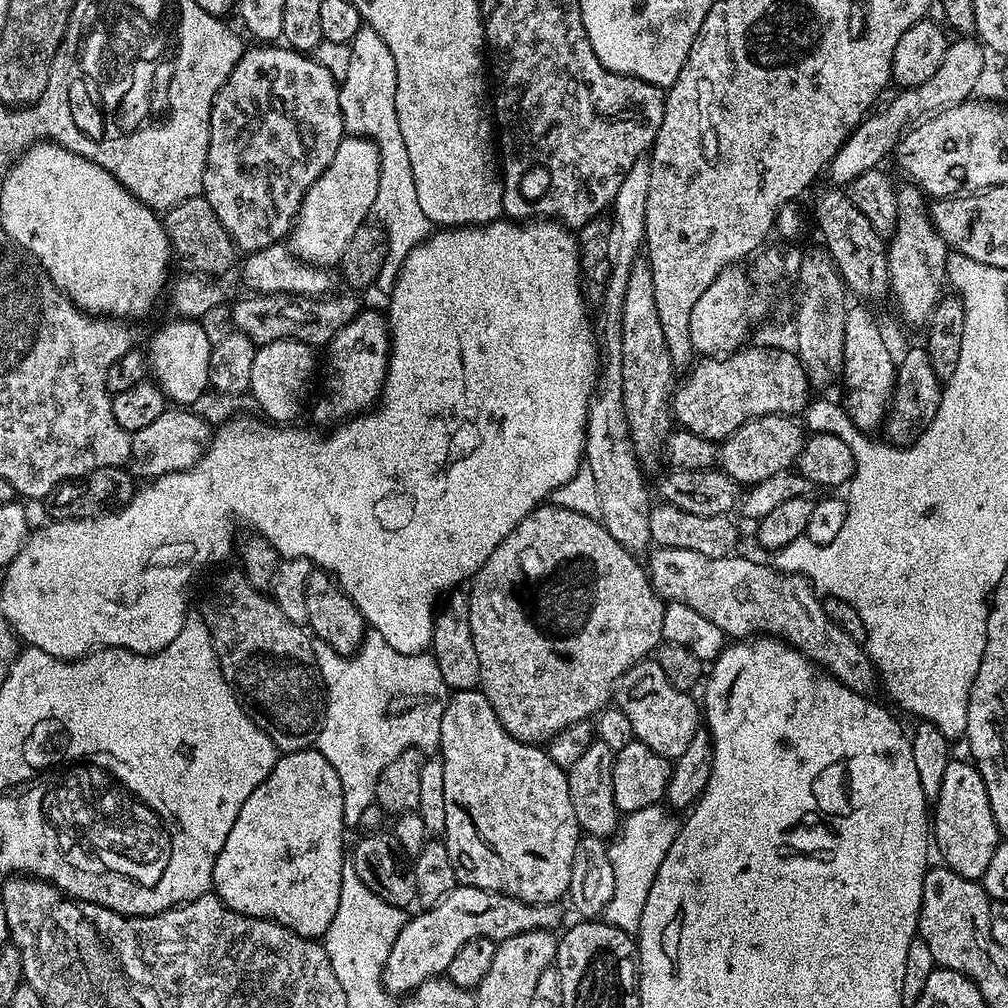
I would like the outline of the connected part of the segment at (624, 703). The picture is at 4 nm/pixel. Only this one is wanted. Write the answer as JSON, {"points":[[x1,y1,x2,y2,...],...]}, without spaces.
{"points":[[645,658,640,660,630,670,626,670,626,674,622,674,622,678,616,682,614,689,614,704,622,710,622,714,626,714,626,718,630,721,630,730,635,739,641,740,646,746,650,746,650,750,654,750,654,754,664,756,670,762,678,759,680,754,685,753,686,748,694,744,697,739,696,731,702,728,702,708,698,703,695,695,678,690,674,686,670,686,666,674,662,674,662,666,656,664,655,659]]}

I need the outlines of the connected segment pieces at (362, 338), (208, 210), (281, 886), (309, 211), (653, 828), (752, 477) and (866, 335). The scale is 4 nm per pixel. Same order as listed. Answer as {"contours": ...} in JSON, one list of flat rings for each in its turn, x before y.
{"contours":[[[357,311,356,317,334,338,328,341,326,351,322,356,322,378,324,385,319,385,320,397,315,397,310,414,320,426,335,426,359,416,361,412,369,411,379,401,384,391,384,379,388,369,388,322,383,315,376,312]],[[204,195,195,196,178,206,167,209,162,219,168,240,172,243,173,253,179,259,181,256,192,267,189,269,193,273,220,278,225,275,223,272,230,271,232,267,233,271,237,267,237,246,222,226,222,222,218,222,218,214,214,214,214,206,206,202]],[[317,750,285,752,273,766,272,775,265,778,264,782,256,787,256,792,250,794,248,801,242,805,242,814,234,821,234,830,227,836,226,846,222,846,222,850,214,862,216,871,212,880,214,894,226,907,238,914,253,916,259,920,272,920,275,924,280,924,283,928,288,928,299,936,322,938,328,929,328,922,334,918,338,889,342,886,342,870,346,863,344,832,346,832,346,825,343,820,342,785,336,777,333,766]],[[345,135,330,166,308,188,290,233,290,247,305,264,325,270,339,265,350,238,372,215,379,180,379,150,366,137]],[[651,804,623,817,616,835,608,844,610,864,614,868,614,894,605,906,604,923,629,934,639,933,642,906,646,906,646,894,650,894,650,886,654,886,654,874,658,874,662,858,666,858,680,832,681,821,671,815,676,817,667,807]],[[759,416,746,422,734,434,727,436,718,448,718,468,730,478,734,478,741,486,751,486,758,482,766,482,766,478,774,478,774,474,789,471,799,461,800,452,804,449,806,432,795,424,792,416]],[[856,302,851,309,847,309,844,317,844,370,842,385,844,384,844,397,842,403,852,425,858,431,872,434,876,428,883,425,884,417,888,414,888,405,892,403,892,391,896,385,897,357,892,357,876,320,872,317,871,307]]]}

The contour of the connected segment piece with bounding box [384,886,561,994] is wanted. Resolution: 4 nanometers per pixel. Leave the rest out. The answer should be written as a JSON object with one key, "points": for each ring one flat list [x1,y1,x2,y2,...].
{"points":[[457,886,432,908,417,911,413,920,412,917,405,919,402,934,394,938,394,950,386,958,384,988,391,994,408,994,428,979,443,977,454,954,474,938,499,942,526,930,555,929,560,920,560,907,559,903,527,904,501,892]]}

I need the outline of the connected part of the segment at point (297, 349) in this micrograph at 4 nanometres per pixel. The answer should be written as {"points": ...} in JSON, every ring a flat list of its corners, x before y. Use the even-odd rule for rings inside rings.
{"points":[[275,340,257,349,249,391,257,400,259,411,264,412,271,423,290,424,297,421,294,419,303,410,305,413,314,390,312,382,318,374,318,356,314,352,311,345,297,340]]}

